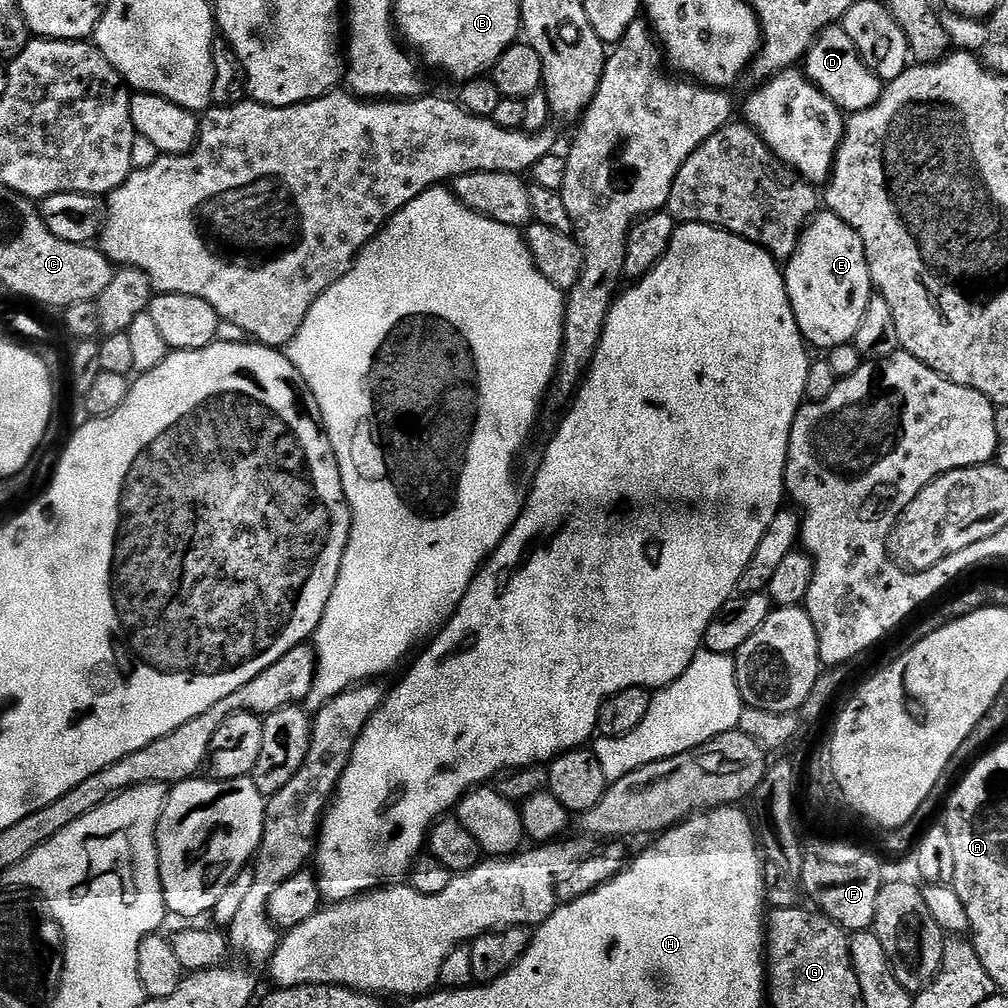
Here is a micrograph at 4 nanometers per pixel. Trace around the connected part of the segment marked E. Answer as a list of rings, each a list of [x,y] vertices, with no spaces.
[[[831,210],[813,216],[783,273],[798,330],[813,349],[827,350],[855,341],[862,314],[872,301],[874,285],[862,238],[849,224]]]

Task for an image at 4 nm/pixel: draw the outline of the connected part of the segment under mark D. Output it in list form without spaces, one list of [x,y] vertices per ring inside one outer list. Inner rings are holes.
[[[843,26],[825,28],[817,36],[808,48],[802,68],[808,79],[822,90],[822,94],[826,94],[826,98],[830,98],[830,102],[834,102],[845,114],[874,106],[884,92],[884,84],[864,65],[864,59],[858,54],[854,42],[850,42],[850,34],[846,34]]]

